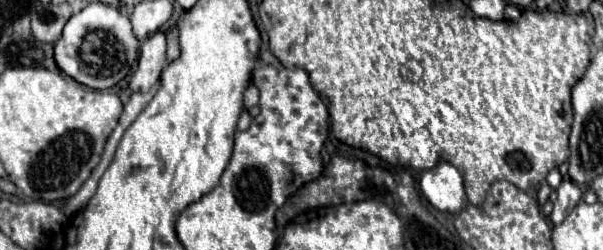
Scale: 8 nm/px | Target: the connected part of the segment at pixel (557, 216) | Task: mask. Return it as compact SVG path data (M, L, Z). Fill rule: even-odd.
M563 179L563 183L557 189L557 201L549 215L551 223L559 225L565 219L565 215L569 215L569 211L573 211L573 207L579 203L579 199L581 199L581 189L571 179Z

